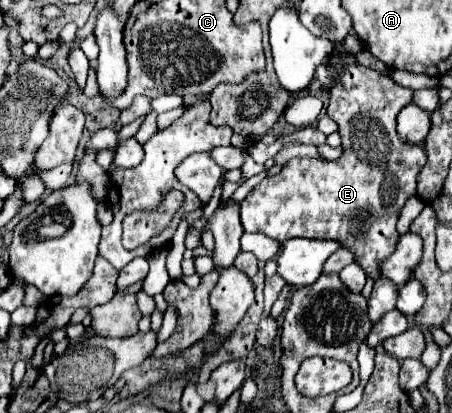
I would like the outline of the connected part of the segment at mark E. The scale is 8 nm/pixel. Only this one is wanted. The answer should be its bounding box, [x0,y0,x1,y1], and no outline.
[241,64,425,280]

